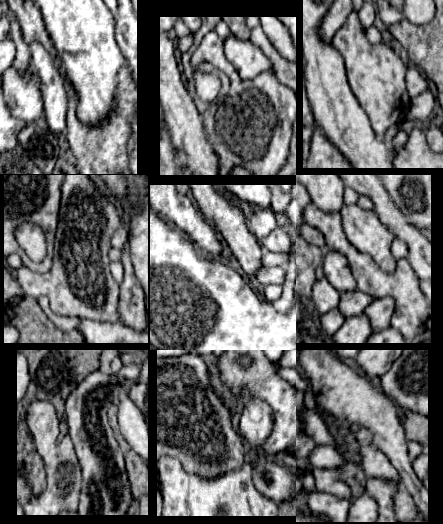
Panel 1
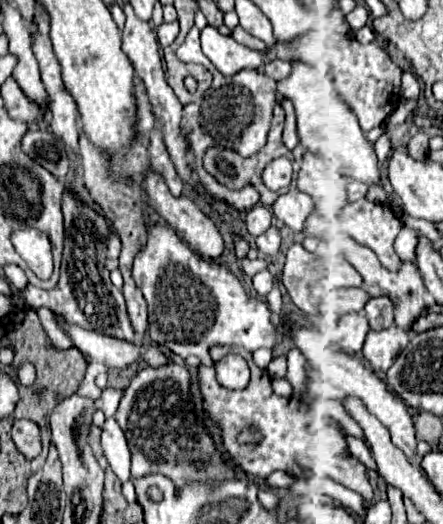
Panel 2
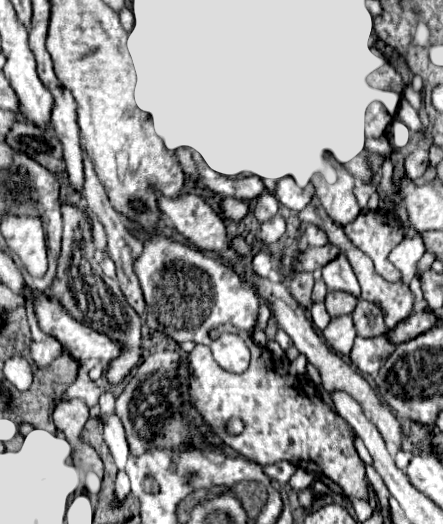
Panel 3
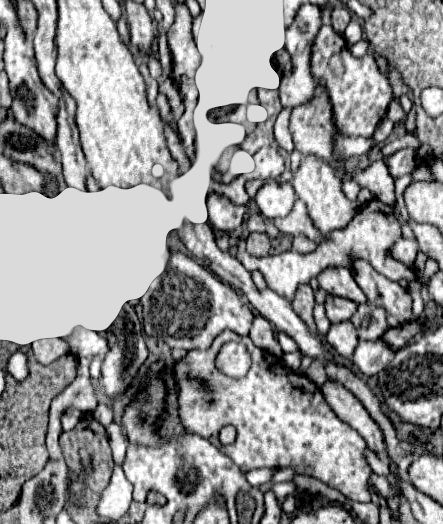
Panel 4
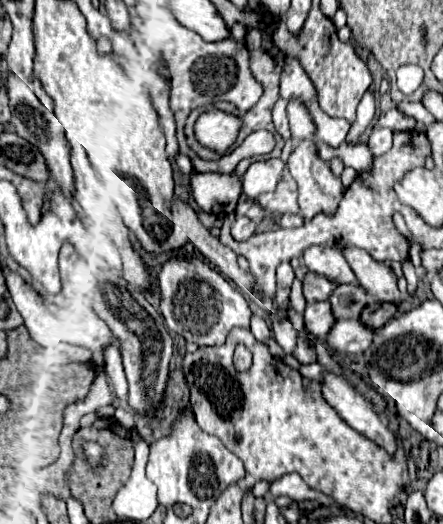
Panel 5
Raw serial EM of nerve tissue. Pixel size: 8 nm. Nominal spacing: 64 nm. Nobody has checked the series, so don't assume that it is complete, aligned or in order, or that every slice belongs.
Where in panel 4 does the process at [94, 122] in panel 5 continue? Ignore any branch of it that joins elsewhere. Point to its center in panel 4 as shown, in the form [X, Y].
[124, 141]

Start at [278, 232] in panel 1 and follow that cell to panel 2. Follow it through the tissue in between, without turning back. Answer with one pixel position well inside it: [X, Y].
[269, 243]

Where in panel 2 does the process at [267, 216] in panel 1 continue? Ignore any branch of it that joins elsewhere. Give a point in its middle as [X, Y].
[258, 219]

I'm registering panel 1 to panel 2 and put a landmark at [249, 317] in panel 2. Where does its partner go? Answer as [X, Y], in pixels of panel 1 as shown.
[255, 324]

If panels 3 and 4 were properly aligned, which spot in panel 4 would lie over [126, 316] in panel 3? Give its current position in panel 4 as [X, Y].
[126, 318]

